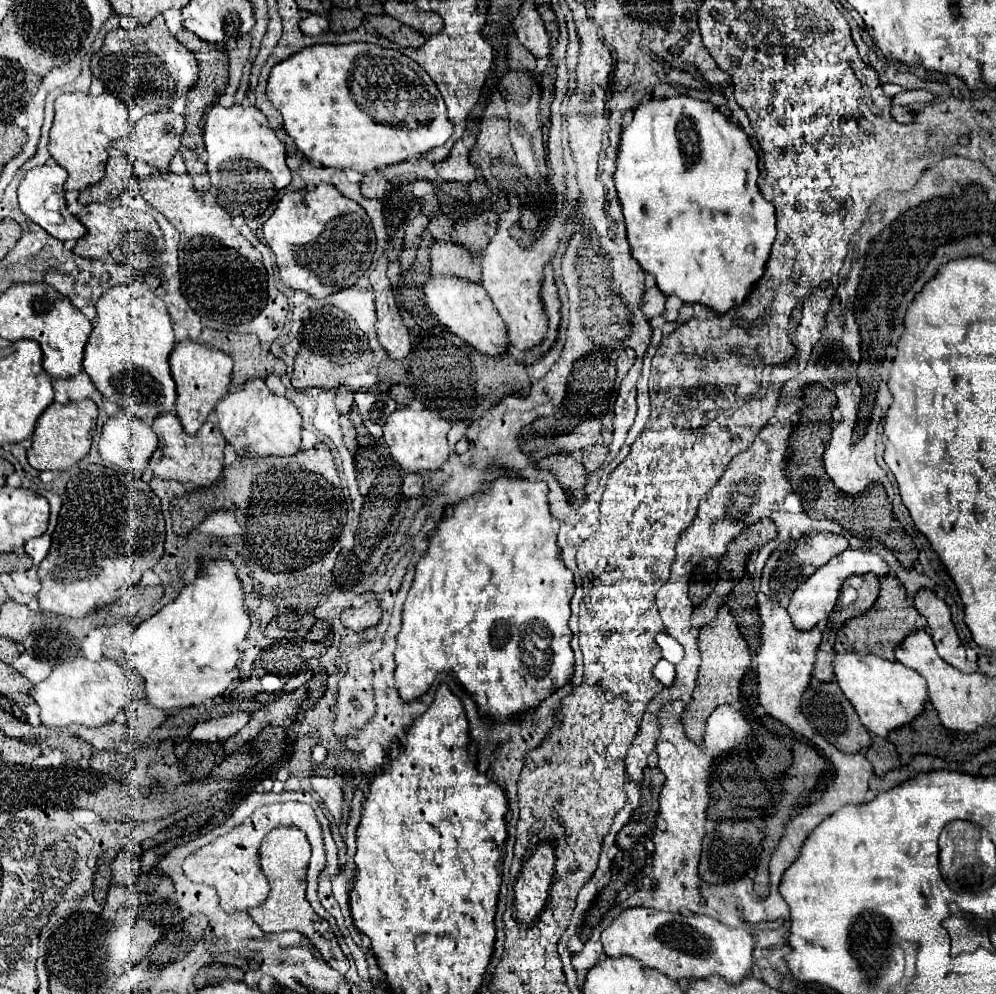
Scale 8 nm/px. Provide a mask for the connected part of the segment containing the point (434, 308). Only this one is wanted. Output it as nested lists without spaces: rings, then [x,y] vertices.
[[[432,275],[424,285],[424,295],[426,295],[430,311],[438,317],[438,321],[444,327],[448,327],[452,335],[466,341],[472,349],[490,357],[498,357],[510,347],[508,329],[502,317],[498,315],[498,309],[492,305],[490,297],[484,293],[484,289],[478,283],[462,281],[458,277],[434,277]]]

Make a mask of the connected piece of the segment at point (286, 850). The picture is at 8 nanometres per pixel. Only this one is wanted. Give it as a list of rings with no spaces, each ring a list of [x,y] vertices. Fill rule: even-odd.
[[[280,827],[270,831],[260,847],[260,865],[264,875],[270,881],[270,895],[268,899],[256,907],[250,909],[250,917],[262,925],[262,931],[266,933],[280,933],[280,931],[298,931],[302,935],[306,935],[316,949],[320,951],[320,955],[324,957],[324,961],[336,969],[340,975],[344,975],[348,971],[348,959],[342,953],[342,949],[338,947],[338,941],[334,937],[334,933],[330,931],[328,923],[318,917],[308,899],[306,899],[306,869],[308,869],[308,861],[310,861],[310,845],[304,833],[300,833],[300,829],[296,827]]]

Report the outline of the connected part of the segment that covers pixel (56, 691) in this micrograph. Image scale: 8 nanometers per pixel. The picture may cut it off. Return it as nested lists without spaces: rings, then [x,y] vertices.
[[[78,655],[62,661],[44,683],[38,683],[32,689],[32,697],[38,703],[40,719],[46,725],[106,725],[136,697],[136,685],[128,681],[126,671],[116,661],[102,659],[92,663],[84,655]]]

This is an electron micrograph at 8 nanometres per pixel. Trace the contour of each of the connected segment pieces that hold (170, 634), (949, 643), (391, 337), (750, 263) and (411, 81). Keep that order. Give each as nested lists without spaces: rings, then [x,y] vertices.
[[[212,561],[176,601],[146,619],[126,643],[126,659],[142,679],[146,701],[158,709],[182,709],[222,695],[238,677],[242,639],[250,629],[244,593],[230,561]]]
[[[920,589],[914,597],[920,615],[926,617],[938,655],[956,669],[966,669],[966,651],[950,619],[950,607],[930,589]]]
[[[382,255],[378,259],[376,269],[370,273],[370,283],[376,293],[376,315],[378,315],[376,331],[380,345],[388,351],[388,357],[404,359],[412,351],[412,343],[410,343],[410,333],[396,307],[390,281],[386,277],[386,267],[388,259]]]
[[[674,95],[674,97],[662,99],[662,101],[656,101],[656,99],[650,97],[634,111],[632,123],[622,131],[614,181],[616,181],[618,197],[620,197],[620,203],[622,203],[622,209],[624,209],[624,219],[626,219],[632,257],[638,261],[638,265],[642,267],[644,273],[650,273],[650,275],[656,277],[656,287],[666,297],[678,295],[684,303],[700,303],[700,305],[716,311],[718,315],[724,315],[726,311],[730,311],[736,305],[742,305],[748,299],[748,293],[752,291],[752,287],[756,287],[756,283],[760,281],[760,275],[764,275],[764,267],[766,267],[768,257],[770,257],[772,241],[776,239],[774,205],[762,197],[762,193],[756,185],[758,175],[760,175],[756,165],[758,165],[758,155],[752,149],[744,129],[738,123],[734,123],[732,119],[724,117],[710,103],[704,103],[704,101],[686,97],[686,95]]]
[[[370,43],[312,45],[298,51],[274,65],[266,95],[284,117],[284,129],[304,157],[324,167],[368,173],[386,165],[416,159],[444,145],[452,135],[452,121],[448,119],[442,95],[430,75],[400,51]]]

